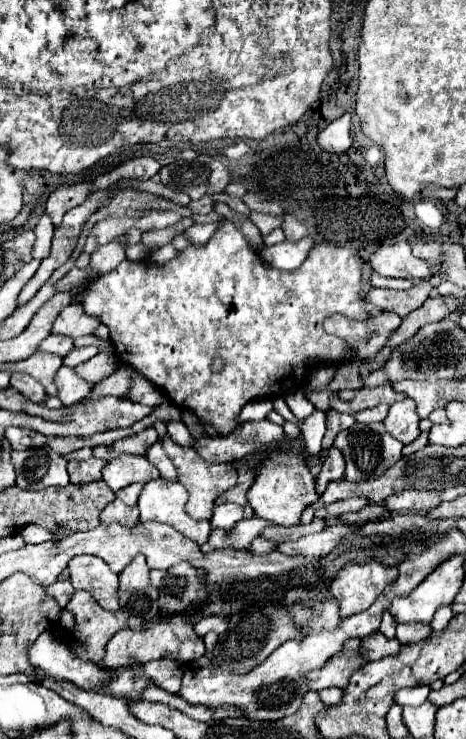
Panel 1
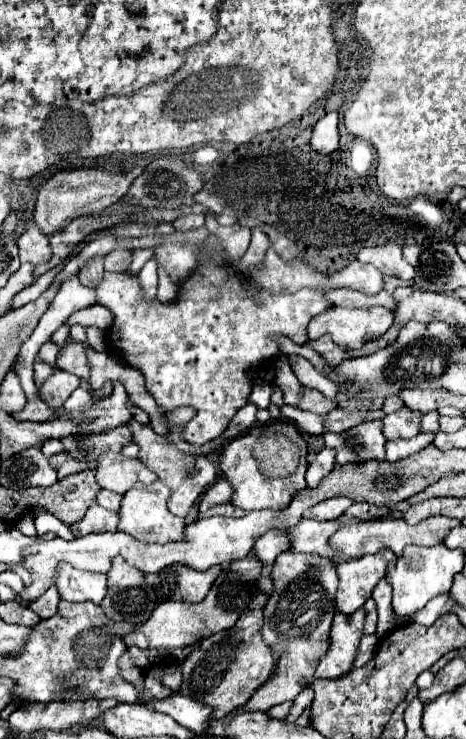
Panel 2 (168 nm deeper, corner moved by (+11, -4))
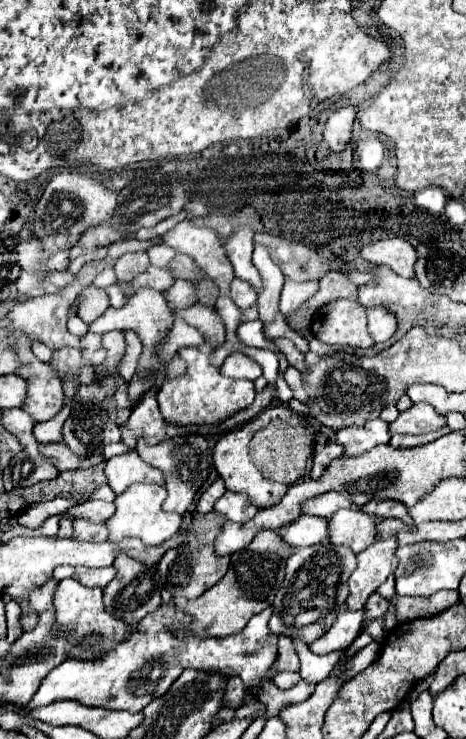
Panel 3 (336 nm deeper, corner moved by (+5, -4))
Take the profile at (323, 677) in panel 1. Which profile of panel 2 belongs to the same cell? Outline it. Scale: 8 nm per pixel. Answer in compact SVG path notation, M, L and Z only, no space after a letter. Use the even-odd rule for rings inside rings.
M292 550L282 552L274 566L272 566L272 596L264 606L264 626L262 638L270 644L272 650L280 650L274 674L268 682L264 682L248 704L242 708L248 712L266 712L268 708L292 702L302 692L302 680L314 678L314 668L308 660L320 660L328 650L328 636L330 636L330 620L336 612L336 588L338 576L336 566L330 558L322 558L316 554L298 554Z

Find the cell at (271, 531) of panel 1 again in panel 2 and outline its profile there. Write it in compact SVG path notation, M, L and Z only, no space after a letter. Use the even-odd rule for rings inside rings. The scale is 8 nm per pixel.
M300 520L296 528L290 528L288 534L292 536L292 550L294 552L314 552L326 558L338 556L336 550L330 546L332 534L342 528L342 520L328 520L328 522L318 522L318 520Z

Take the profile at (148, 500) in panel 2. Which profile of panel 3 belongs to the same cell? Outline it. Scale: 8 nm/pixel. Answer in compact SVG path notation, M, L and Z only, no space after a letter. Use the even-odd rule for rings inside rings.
M138 482L138 484L132 484L130 488L126 488L114 500L116 514L106 520L106 526L110 530L108 540L118 542L118 540L122 540L126 536L134 536L134 538L140 538L146 546L158 546L158 544L166 542L170 536L174 536L180 530L182 516L176 514L176 512L164 512L162 510L164 500L166 500L166 488L158 486L158 484Z

